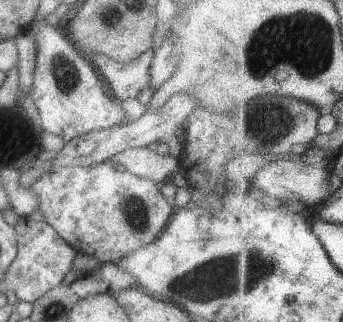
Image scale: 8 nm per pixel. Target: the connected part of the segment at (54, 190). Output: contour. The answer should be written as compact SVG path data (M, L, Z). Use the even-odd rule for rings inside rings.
M107 161L89 167L58 167L46 171L29 188L37 196L38 210L44 214L45 221L77 252L94 256L101 264L116 263L131 252L154 242L175 212L155 181L133 175Z

